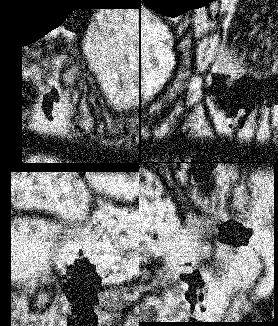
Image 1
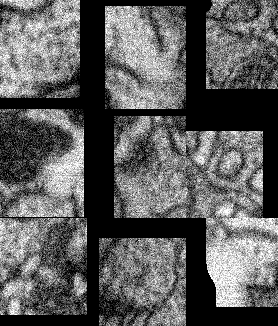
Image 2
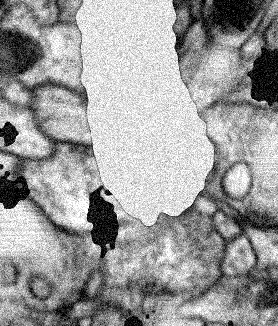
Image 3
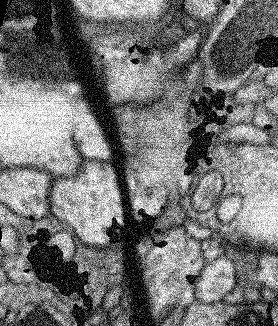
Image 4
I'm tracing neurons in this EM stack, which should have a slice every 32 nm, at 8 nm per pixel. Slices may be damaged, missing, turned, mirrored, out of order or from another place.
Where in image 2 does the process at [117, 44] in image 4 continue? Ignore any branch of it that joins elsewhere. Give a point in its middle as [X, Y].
[173, 31]

